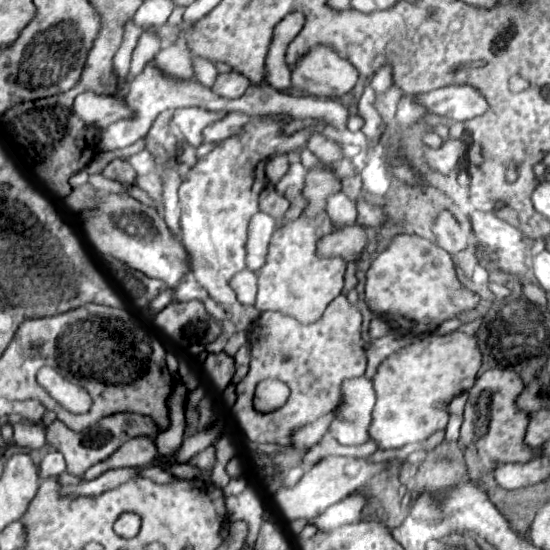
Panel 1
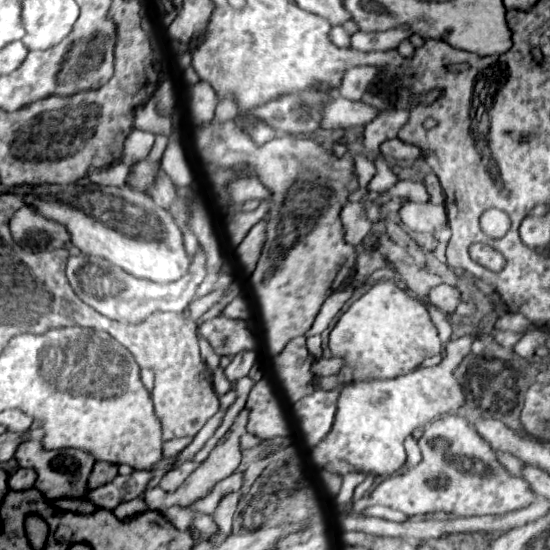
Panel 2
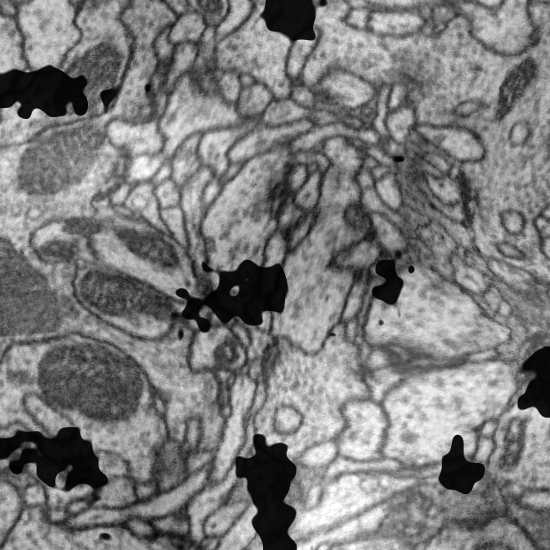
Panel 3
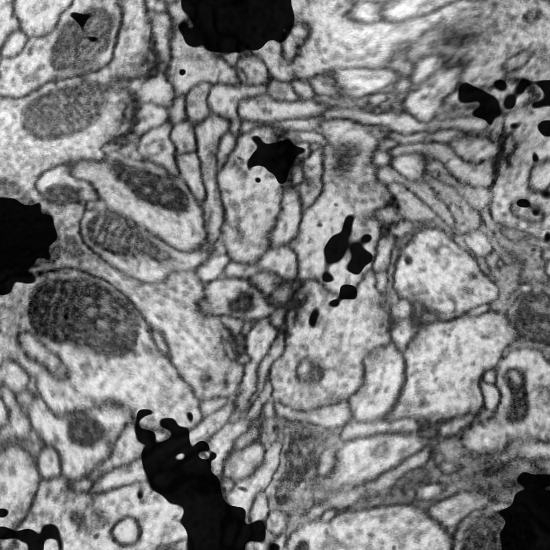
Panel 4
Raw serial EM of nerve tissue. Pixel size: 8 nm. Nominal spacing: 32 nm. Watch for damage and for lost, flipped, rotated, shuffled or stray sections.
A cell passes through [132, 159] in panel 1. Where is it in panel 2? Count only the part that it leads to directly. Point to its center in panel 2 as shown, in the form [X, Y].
[174, 162]

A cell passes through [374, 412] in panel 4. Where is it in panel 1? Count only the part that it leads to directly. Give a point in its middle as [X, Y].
[352, 425]

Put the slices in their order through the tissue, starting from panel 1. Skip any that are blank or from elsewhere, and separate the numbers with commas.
1, 3, 4, 2

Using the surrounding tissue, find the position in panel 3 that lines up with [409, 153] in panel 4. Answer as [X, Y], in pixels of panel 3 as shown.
[392, 177]

